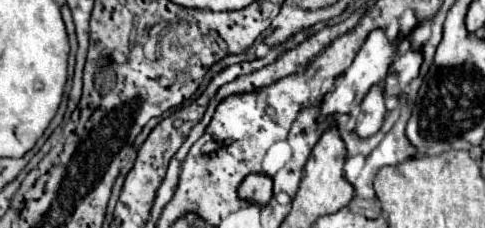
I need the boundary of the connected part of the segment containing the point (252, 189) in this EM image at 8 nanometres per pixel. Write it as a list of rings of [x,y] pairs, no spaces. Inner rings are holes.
[[[255,173],[255,175],[249,175],[237,195],[239,199],[245,199],[245,201],[255,201],[255,205],[267,205],[267,201],[271,199],[271,191],[273,191],[273,181],[261,173]]]

